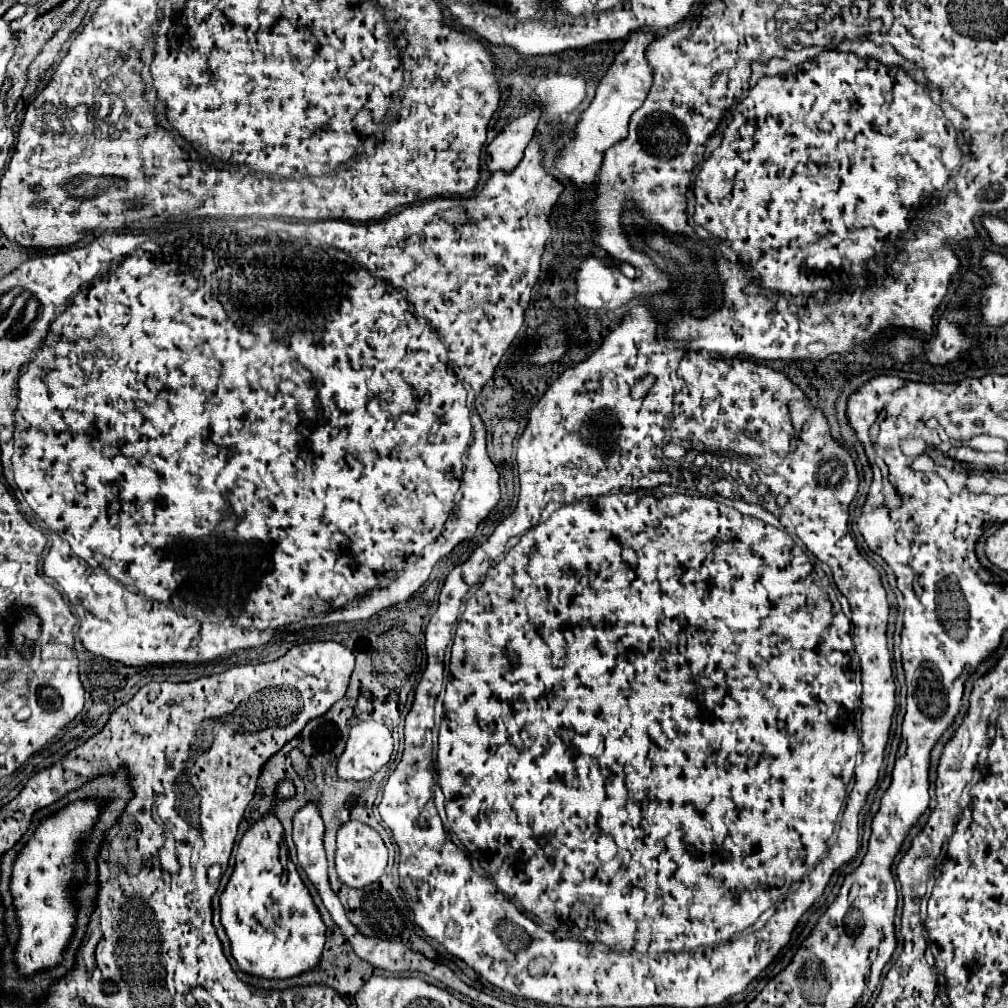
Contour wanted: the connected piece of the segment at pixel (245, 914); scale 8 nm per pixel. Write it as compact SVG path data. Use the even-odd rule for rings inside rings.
M267 815L255 822L239 840L235 852L233 874L219 898L221 902L221 924L231 942L231 956L239 970L267 980L287 980L303 972L313 970L323 954L325 946L325 922L303 884L295 864L289 858L289 850L283 838L283 826L275 816Z

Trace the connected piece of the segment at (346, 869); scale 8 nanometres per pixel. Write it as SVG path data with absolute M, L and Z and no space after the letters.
M349 820L337 830L335 870L343 884L351 888L365 888L383 876L385 866L387 866L387 846L383 844L377 830L359 820Z

